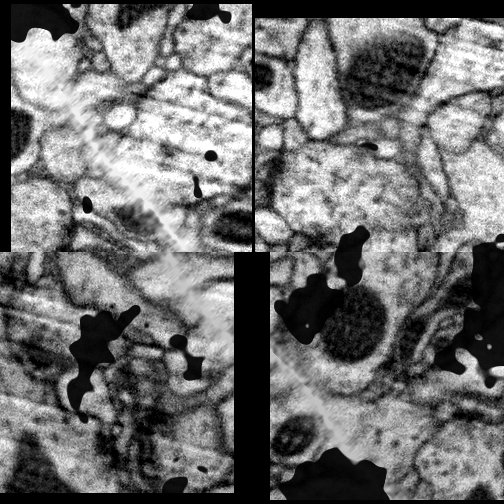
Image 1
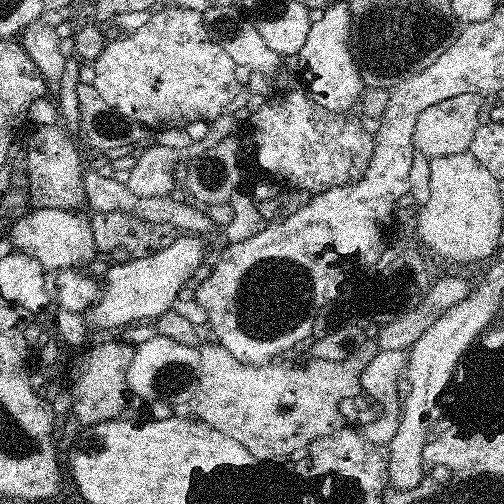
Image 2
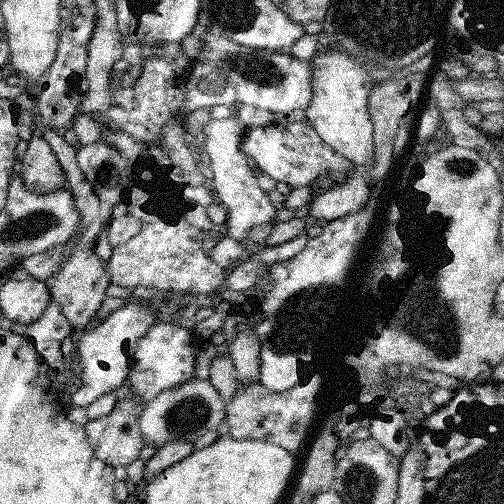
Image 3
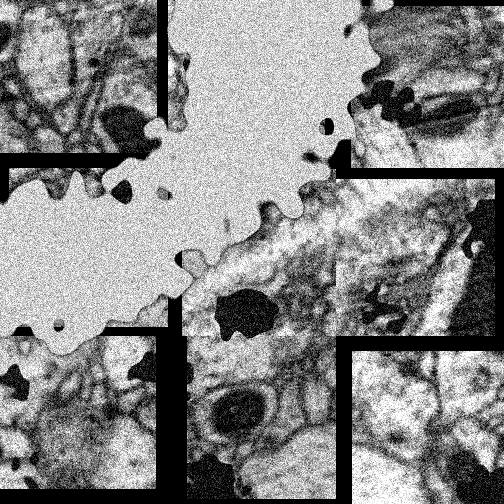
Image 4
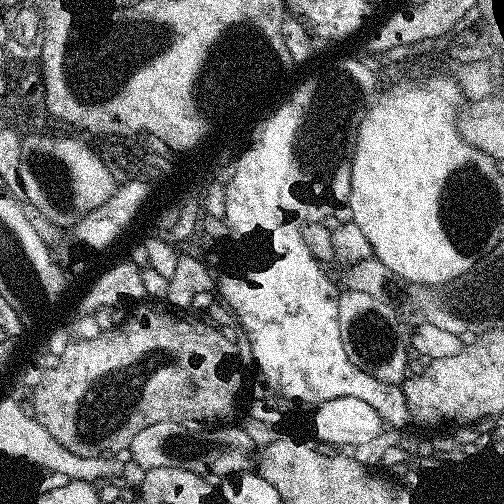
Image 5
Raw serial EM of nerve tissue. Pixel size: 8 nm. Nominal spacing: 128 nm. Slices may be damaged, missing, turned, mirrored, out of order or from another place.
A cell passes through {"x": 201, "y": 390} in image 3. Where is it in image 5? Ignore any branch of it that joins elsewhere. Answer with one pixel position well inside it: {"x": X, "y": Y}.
{"x": 371, "y": 338}

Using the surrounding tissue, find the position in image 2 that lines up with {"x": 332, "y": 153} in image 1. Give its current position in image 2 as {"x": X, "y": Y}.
{"x": 325, "y": 110}

